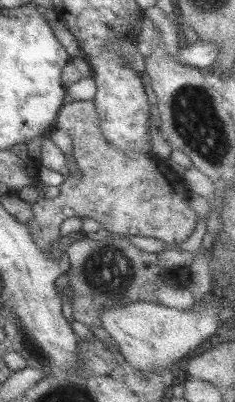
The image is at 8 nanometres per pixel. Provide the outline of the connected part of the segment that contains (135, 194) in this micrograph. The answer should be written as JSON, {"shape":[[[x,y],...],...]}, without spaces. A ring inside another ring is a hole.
{"shape":[[[72,100],[70,103],[62,104],[58,110],[54,127],[65,130],[70,136],[72,143],[72,157],[80,172],[80,177],[74,177],[71,172],[66,175],[62,185],[58,186],[60,193],[54,199],[38,199],[30,205],[32,218],[26,222],[28,233],[33,238],[36,247],[47,256],[51,247],[58,242],[59,227],[62,221],[70,217],[92,218],[100,225],[100,229],[120,236],[142,236],[158,239],[170,245],[167,248],[177,247],[174,242],[179,243],[190,238],[198,221],[197,213],[189,207],[190,201],[186,199],[184,189],[174,189],[170,181],[166,181],[164,174],[160,173],[156,158],[146,154],[134,154],[133,151],[118,151],[105,142],[99,132],[95,107],[93,100]]]}

